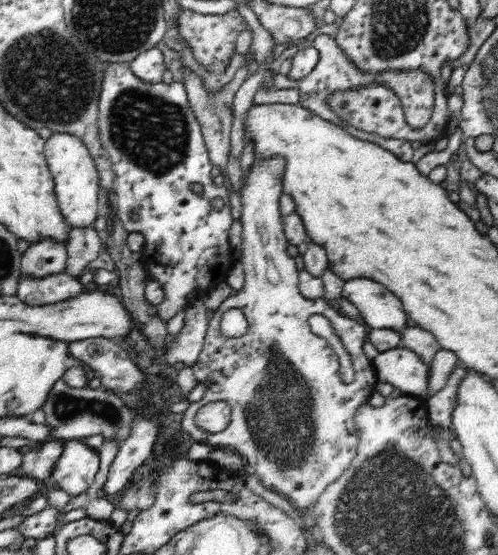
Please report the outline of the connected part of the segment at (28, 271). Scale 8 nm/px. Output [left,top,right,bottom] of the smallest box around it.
[21,240,66,281]

